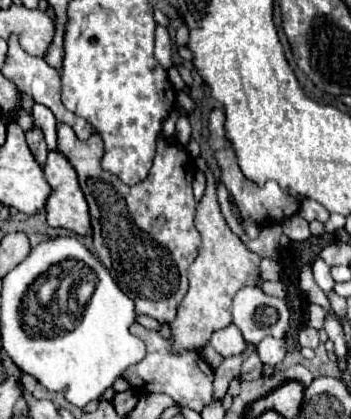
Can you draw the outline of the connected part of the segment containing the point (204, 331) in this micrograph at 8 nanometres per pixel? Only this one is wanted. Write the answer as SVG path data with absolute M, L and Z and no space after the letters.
M198 157L198 169L204 171L204 175L206 175L206 191L204 191L204 197L196 205L196 217L194 217L194 225L196 225L198 233L202 235L202 245L200 245L198 257L194 259L194 263L188 269L188 279L190 279L188 293L184 295L184 299L178 307L178 315L176 315L174 323L170 325L172 333L174 333L176 351L180 351L180 349L194 351L198 347L204 347L208 343L208 337L216 329L222 329L224 325L230 323L232 297L236 295L236 291L240 291L246 283L258 285L258 281L260 281L260 275L258 275L260 257L256 253L248 251L246 245L242 243L242 239L230 231L224 215L220 213L220 203L216 199L214 173L202 157Z

